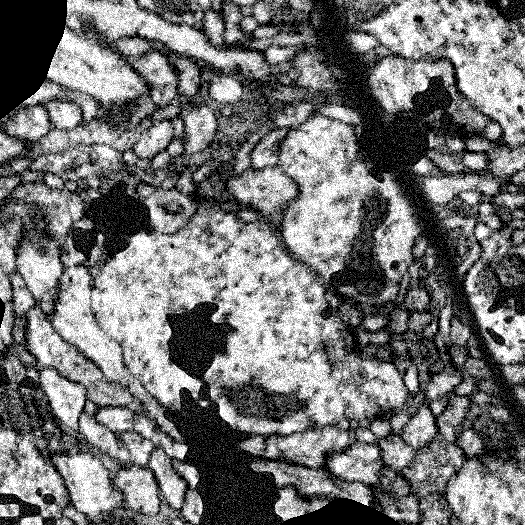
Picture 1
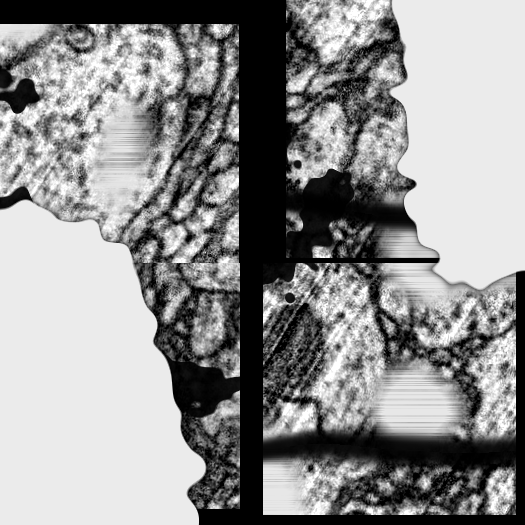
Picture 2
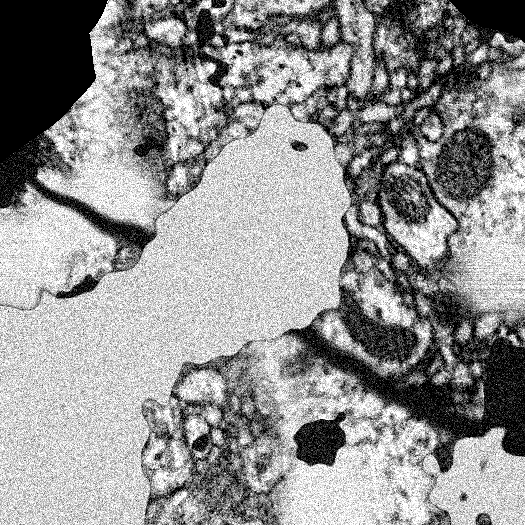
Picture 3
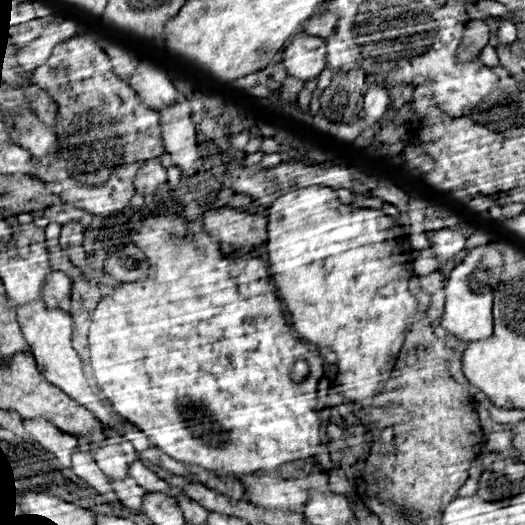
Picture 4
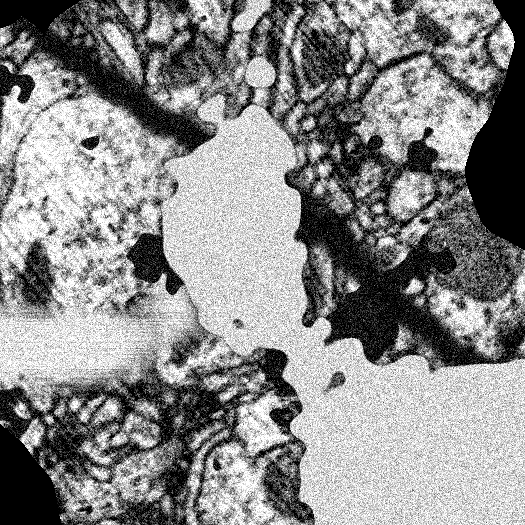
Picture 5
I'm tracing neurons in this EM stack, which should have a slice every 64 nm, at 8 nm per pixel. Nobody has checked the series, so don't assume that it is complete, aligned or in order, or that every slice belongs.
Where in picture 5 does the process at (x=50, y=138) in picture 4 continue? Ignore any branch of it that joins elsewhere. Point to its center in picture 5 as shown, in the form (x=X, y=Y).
(x=160, y=31)

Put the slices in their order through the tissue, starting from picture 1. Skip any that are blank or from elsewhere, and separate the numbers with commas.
1, 3, 5, 2, 4

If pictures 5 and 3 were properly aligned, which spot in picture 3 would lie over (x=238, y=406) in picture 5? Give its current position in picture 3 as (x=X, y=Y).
(x=424, y=264)

